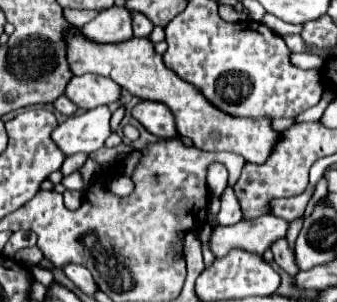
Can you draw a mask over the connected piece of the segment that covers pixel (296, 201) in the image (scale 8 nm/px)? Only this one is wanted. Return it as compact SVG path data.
M308 184L307 190L301 194L301 196L295 196L295 198L285 198L285 200L275 200L275 208L273 208L273 214L291 222L295 220L297 216L301 216L309 204L309 200L313 198L313 192L315 192L315 186Z

